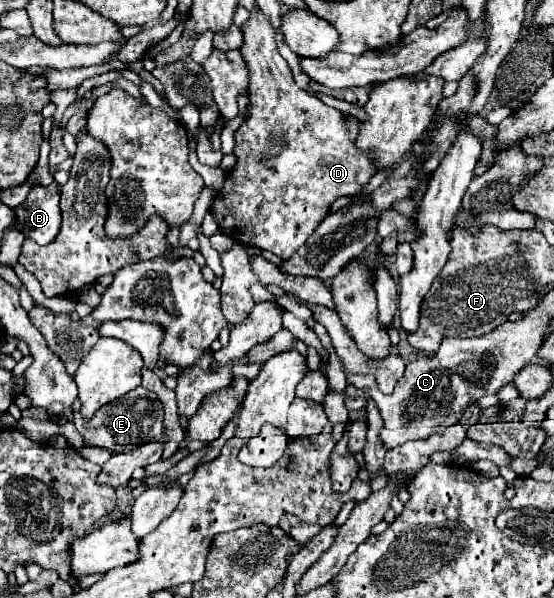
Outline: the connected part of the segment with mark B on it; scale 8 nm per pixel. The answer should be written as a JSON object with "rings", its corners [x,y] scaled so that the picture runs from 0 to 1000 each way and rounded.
{"rings":[[[58,313],[47,336],[40,343],[29,346],[29,363],[32,363],[32,386],[40,386],[47,393],[47,400],[65,403],[69,410],[87,410],[101,400],[105,386],[108,386],[108,373],[112,373],[112,356],[105,346],[108,336],[108,316],[105,313]]]}

